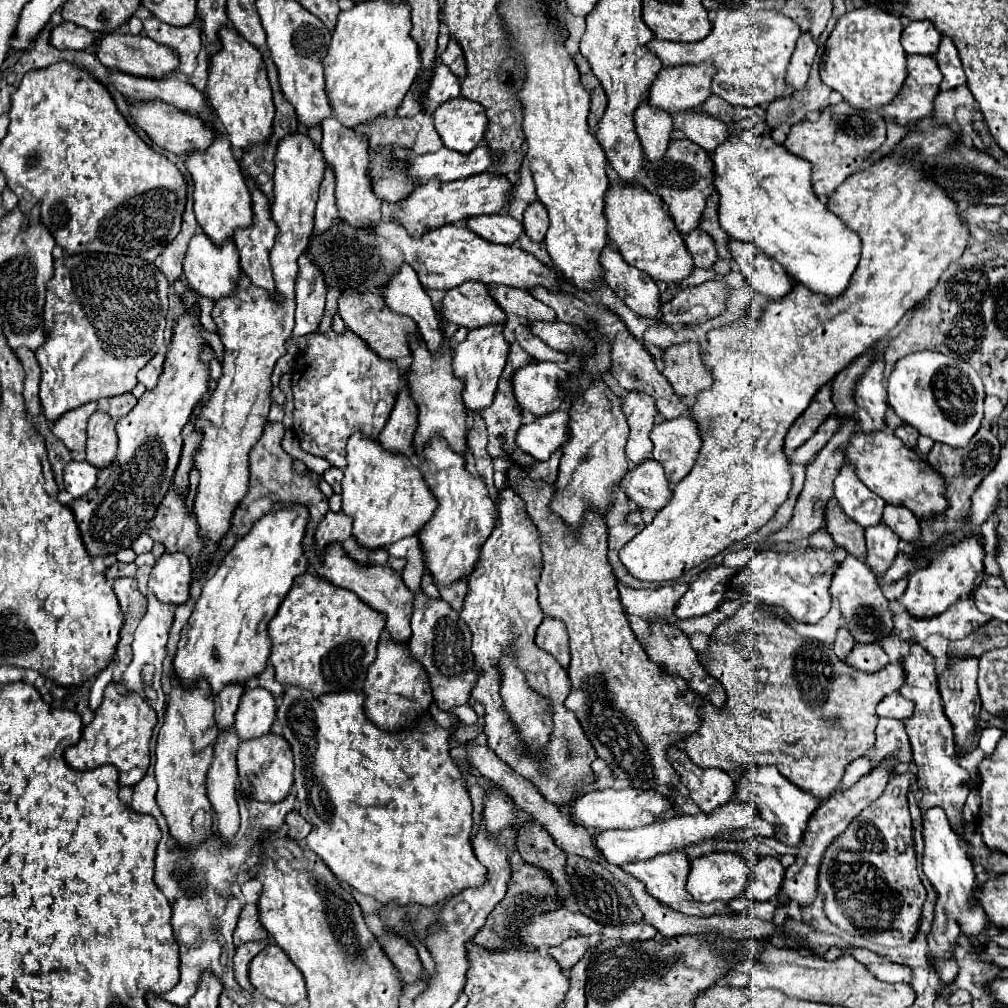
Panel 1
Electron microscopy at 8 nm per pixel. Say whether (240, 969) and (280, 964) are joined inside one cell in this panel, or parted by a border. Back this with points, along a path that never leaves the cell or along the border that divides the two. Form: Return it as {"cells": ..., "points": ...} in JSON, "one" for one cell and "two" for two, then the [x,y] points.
{"cells":"two","points":[[256,994],[254,986],[249,980],[249,966],[252,959],[272,941]]}

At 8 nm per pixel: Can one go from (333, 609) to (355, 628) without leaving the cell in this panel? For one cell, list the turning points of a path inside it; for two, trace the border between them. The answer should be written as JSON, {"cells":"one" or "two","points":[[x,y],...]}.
{"cells":"one","points":[[346,614]]}

